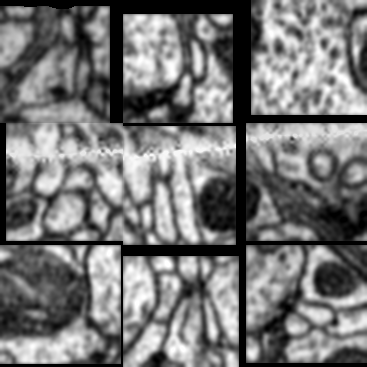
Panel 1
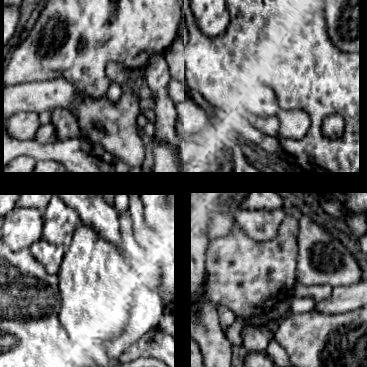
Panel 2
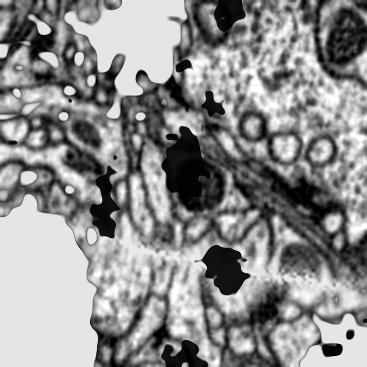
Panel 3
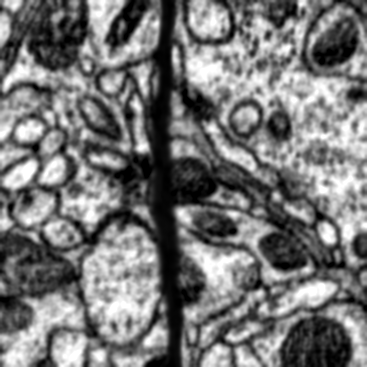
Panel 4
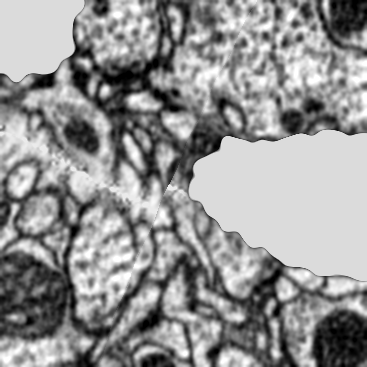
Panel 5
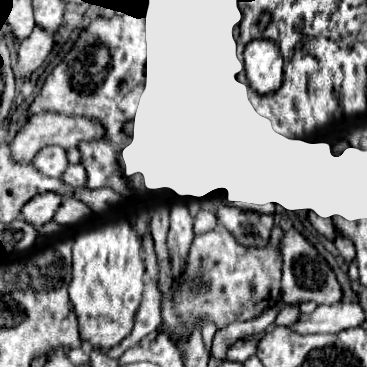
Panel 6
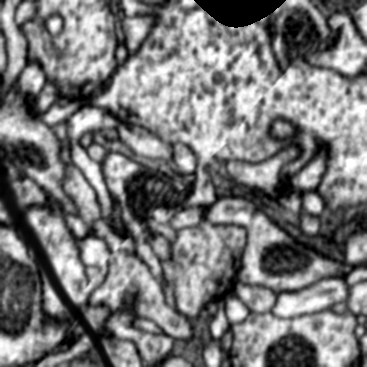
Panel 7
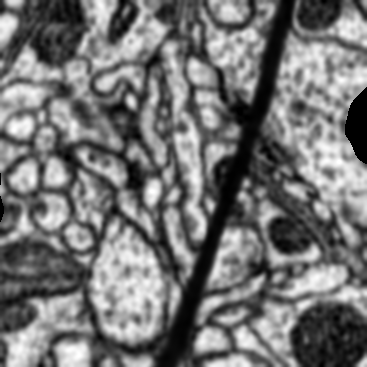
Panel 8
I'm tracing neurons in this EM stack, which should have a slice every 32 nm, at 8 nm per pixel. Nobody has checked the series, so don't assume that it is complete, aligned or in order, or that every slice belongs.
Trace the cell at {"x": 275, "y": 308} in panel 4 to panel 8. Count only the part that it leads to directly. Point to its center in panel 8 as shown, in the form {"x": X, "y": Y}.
{"x": 325, "y": 278}

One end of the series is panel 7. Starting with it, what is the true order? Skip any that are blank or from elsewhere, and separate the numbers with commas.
7, 5, 1, 3, 2, 6, 8, 4

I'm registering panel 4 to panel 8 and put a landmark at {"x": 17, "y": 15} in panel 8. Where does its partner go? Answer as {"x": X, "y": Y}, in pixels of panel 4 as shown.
{"x": 15, "y": 14}

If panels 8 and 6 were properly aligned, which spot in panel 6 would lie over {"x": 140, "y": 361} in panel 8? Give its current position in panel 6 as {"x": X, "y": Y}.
{"x": 107, "y": 366}

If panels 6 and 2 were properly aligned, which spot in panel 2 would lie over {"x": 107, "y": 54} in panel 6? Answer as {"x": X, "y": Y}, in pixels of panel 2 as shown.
{"x": 66, "y": 20}

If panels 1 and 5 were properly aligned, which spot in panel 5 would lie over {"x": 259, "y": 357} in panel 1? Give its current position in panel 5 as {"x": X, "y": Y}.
{"x": 251, "y": 323}

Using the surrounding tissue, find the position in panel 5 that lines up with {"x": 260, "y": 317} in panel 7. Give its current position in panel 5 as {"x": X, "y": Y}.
{"x": 310, "y": 297}

